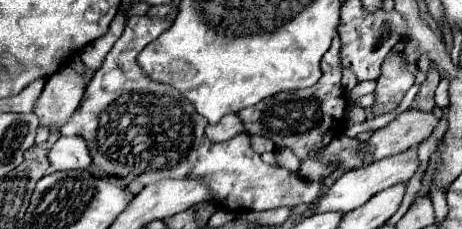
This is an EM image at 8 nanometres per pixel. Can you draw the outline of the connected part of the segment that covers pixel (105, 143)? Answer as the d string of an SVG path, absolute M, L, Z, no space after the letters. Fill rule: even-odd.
M130 16L122 36L116 40L112 50L108 52L102 68L94 74L90 80L84 98L70 116L70 120L60 128L62 136L82 136L88 142L88 150L92 156L92 162L104 176L122 178L126 182L138 180L142 186L154 184L164 178L198 178L202 180L208 190L212 192L214 204L218 208L226 208L232 212L244 212L244 210L270 210L280 206L296 206L296 204L312 204L322 194L322 182L308 182L300 178L298 174L286 170L286 168L274 168L262 162L260 154L256 154L250 148L250 138L246 134L238 134L236 138L228 142L208 142L204 128L206 118L202 118L192 102L188 102L176 88L168 84L160 84L144 76L140 70L136 56L144 50L146 44L156 40L170 22L162 18L150 18L150 16Z

